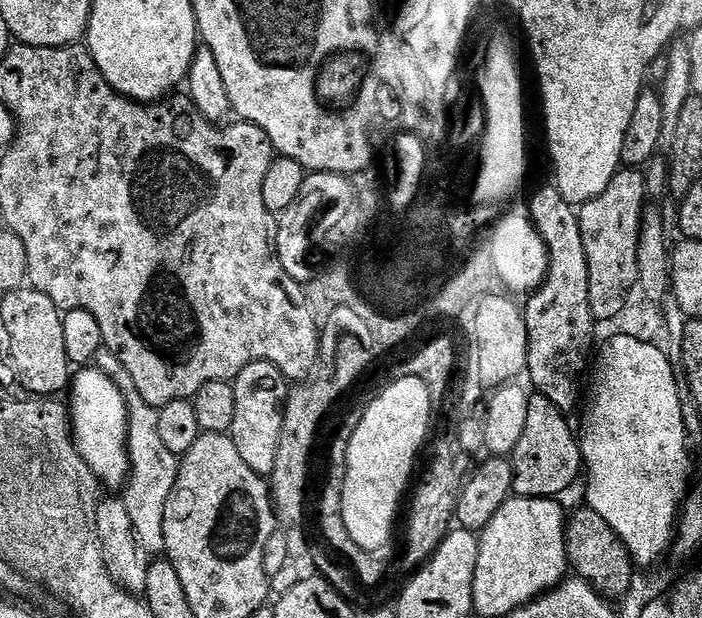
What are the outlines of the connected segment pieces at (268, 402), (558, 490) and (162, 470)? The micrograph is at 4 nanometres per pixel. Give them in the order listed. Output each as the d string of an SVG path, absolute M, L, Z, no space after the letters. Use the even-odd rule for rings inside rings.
M268 361L254 362L242 370L234 381L236 389L236 409L230 435L238 446L250 470L268 478L275 468L278 455L279 435L282 434L284 404L280 387L286 384L279 369Z
M539 394L528 397L526 428L517 448L510 455L513 468L512 491L518 496L563 497L563 492L582 476L582 461L577 433L568 425L569 417Z
M136 398L128 410L128 463L130 475L122 492L126 511L133 522L133 532L141 553L152 558L165 555L168 543L164 537L164 519L170 494L180 473L180 460L166 448L159 437L159 416L157 409Z

